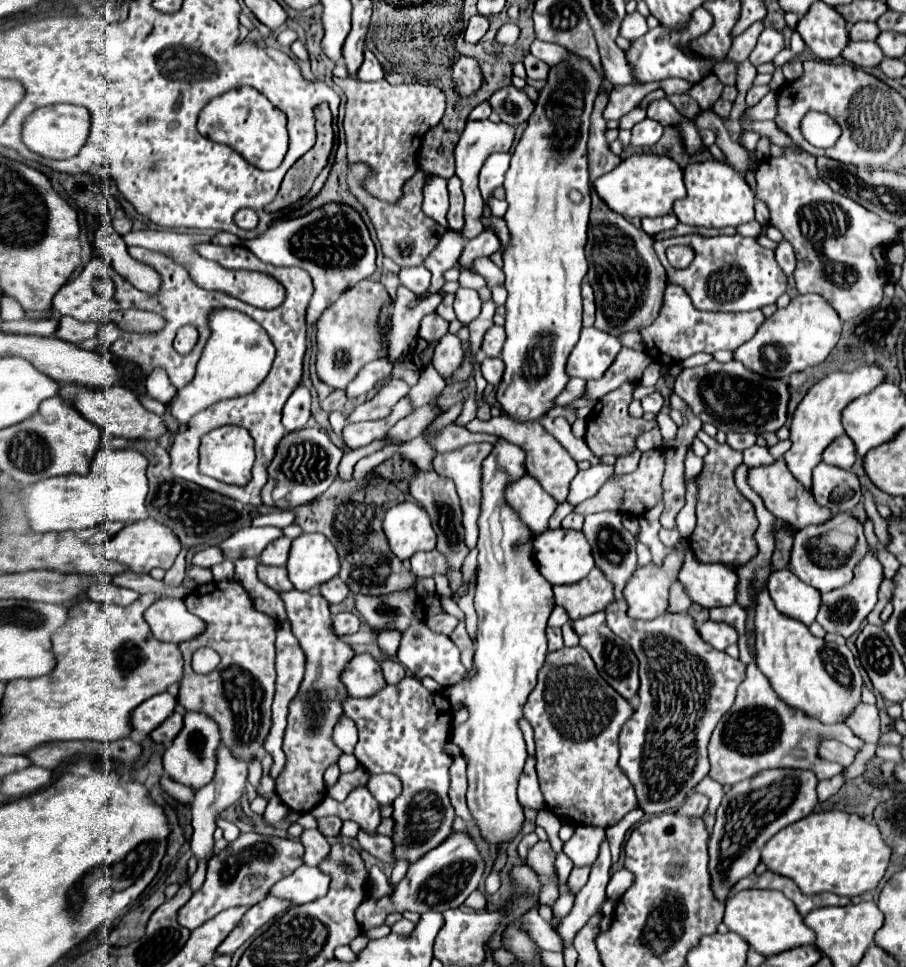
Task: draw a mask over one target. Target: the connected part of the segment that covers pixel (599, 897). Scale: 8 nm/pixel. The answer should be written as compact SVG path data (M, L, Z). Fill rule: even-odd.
M604 840L602 846L600 846L598 858L592 864L592 872L590 872L590 878L588 878L586 886L576 894L574 908L570 910L570 914L558 926L558 934L562 936L564 946L572 944L576 932L604 904L604 900L606 900L604 888L610 880L610 864L612 864L610 862L610 848L608 848L608 840Z

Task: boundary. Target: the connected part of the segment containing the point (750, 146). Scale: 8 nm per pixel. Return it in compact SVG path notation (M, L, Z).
M742 130L742 132L740 132L739 139L747 150L754 151L756 149L757 142L760 139L760 135L756 134L756 132L750 132L750 130Z

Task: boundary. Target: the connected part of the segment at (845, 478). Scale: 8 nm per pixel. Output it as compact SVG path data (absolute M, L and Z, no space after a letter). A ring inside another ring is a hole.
M820 462L812 476L812 494L820 506L830 510L848 512L860 502L860 484L850 470L828 466Z

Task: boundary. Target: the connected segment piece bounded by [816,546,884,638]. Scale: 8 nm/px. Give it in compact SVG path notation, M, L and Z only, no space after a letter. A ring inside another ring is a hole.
M868 546L868 552L860 560L860 564L856 564L856 568L854 568L852 582L848 582L844 588L836 588L832 592L824 592L822 594L822 602L820 602L820 610L818 610L816 622L826 632L836 632L836 634L842 634L844 638L852 636L854 632L858 632L858 628L862 626L862 622L866 620L866 616L870 614L874 604L878 602L878 588L880 588L882 582L884 582L882 564L880 564L876 552Z

